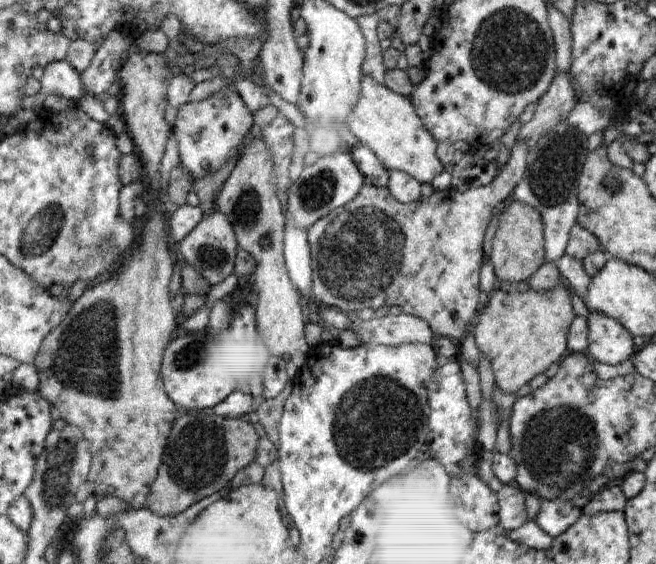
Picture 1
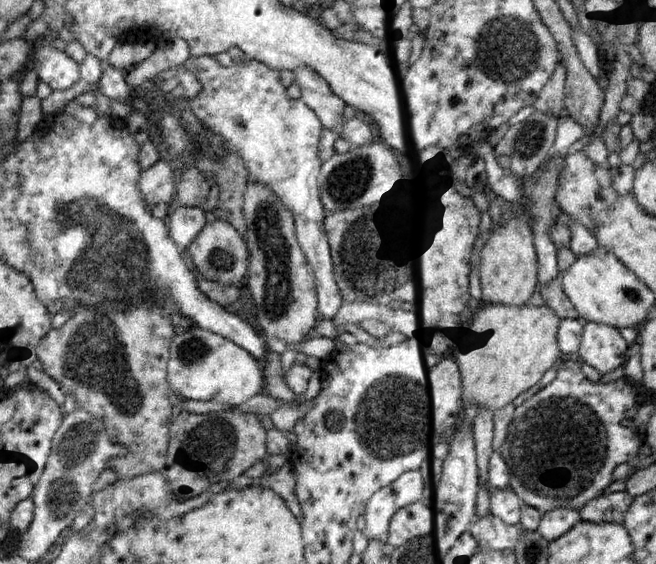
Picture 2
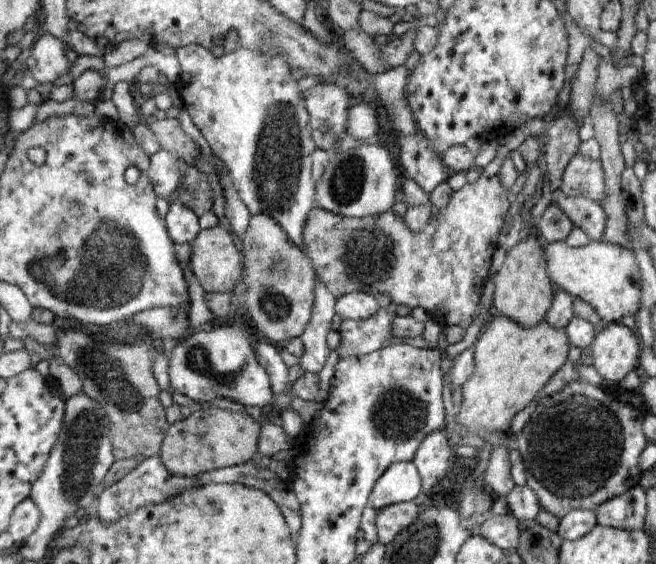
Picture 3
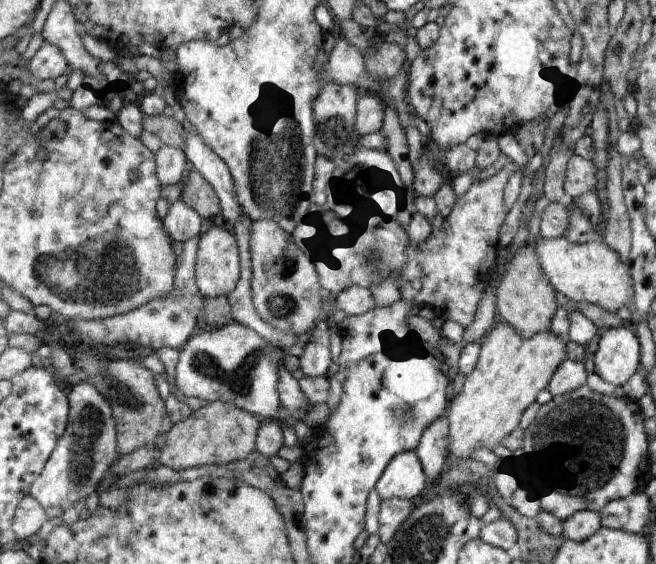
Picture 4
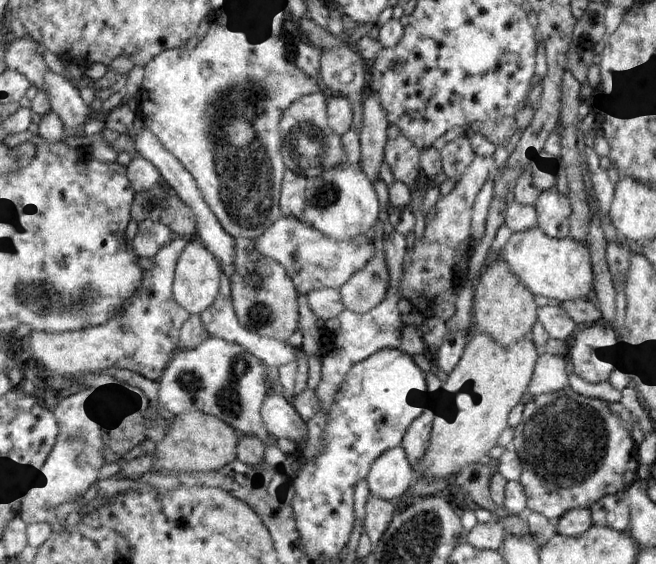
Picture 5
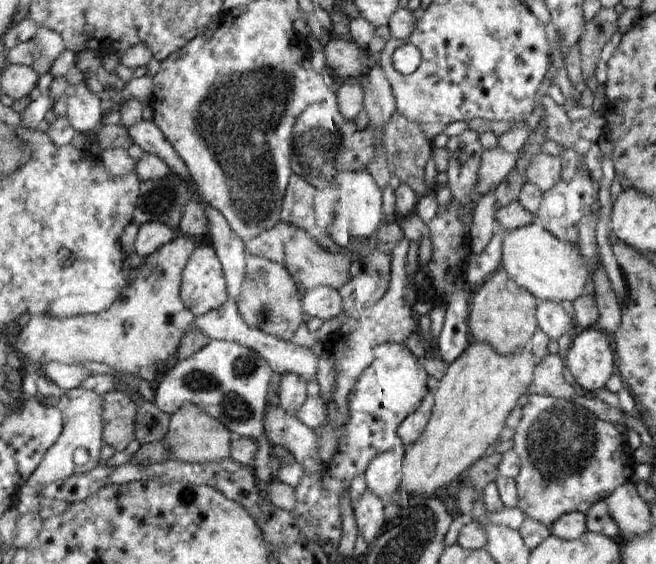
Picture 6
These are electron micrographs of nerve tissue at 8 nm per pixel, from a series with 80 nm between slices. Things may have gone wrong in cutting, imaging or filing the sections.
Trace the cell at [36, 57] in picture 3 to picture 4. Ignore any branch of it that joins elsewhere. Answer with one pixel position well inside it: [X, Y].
[50, 63]

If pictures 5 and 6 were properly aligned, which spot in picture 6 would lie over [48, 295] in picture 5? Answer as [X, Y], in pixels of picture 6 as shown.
[49, 290]

